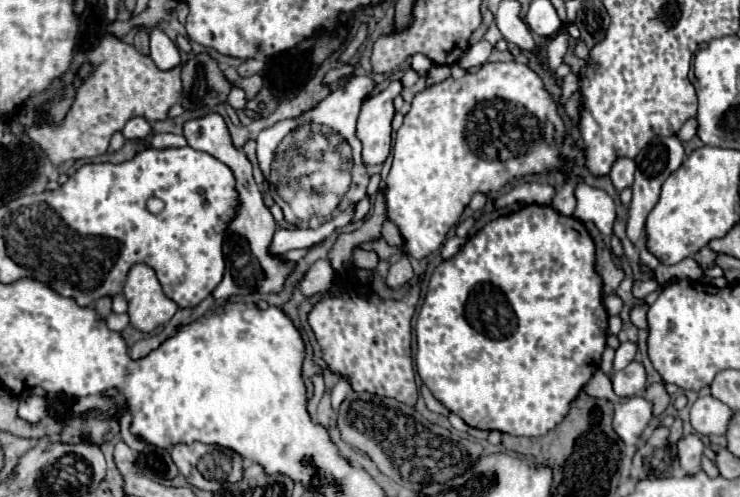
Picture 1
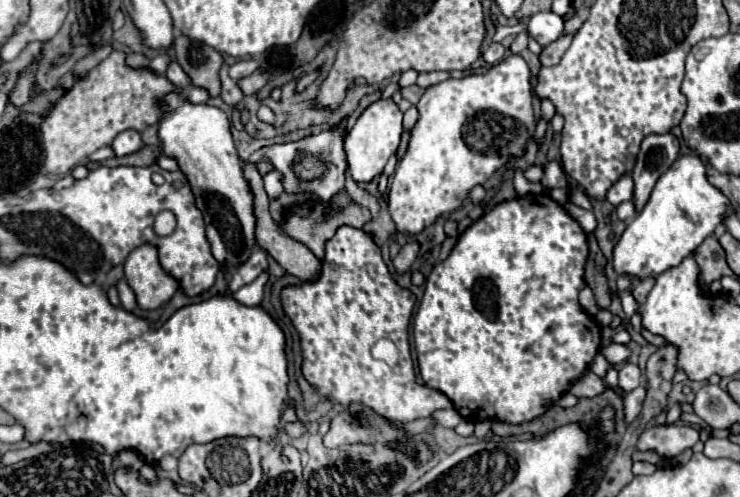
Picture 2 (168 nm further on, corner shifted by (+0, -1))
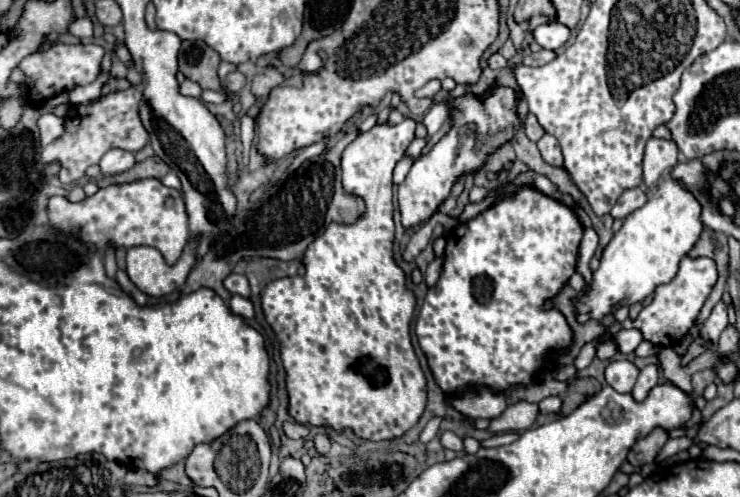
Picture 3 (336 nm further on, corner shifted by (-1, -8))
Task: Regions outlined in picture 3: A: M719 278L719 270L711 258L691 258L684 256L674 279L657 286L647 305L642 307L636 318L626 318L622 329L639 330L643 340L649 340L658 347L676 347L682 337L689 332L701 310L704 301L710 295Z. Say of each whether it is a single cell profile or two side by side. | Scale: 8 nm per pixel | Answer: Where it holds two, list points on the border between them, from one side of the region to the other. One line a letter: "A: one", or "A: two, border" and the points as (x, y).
A: one

